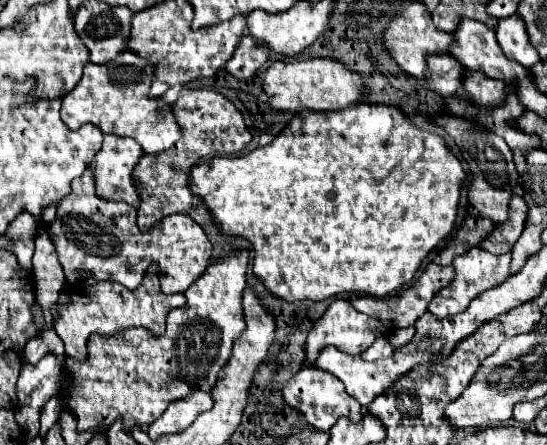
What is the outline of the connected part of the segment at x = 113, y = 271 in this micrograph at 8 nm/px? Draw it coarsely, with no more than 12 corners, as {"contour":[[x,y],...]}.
{"contour":[[91,170],[47,226],[69,284],[163,294],[203,274],[211,242],[187,214],[141,232]]}

